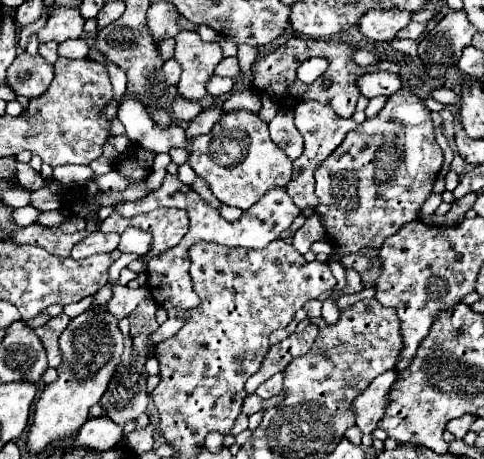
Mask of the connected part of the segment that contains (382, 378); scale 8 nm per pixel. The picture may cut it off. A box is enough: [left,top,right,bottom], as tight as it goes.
[354,371,396,435]

